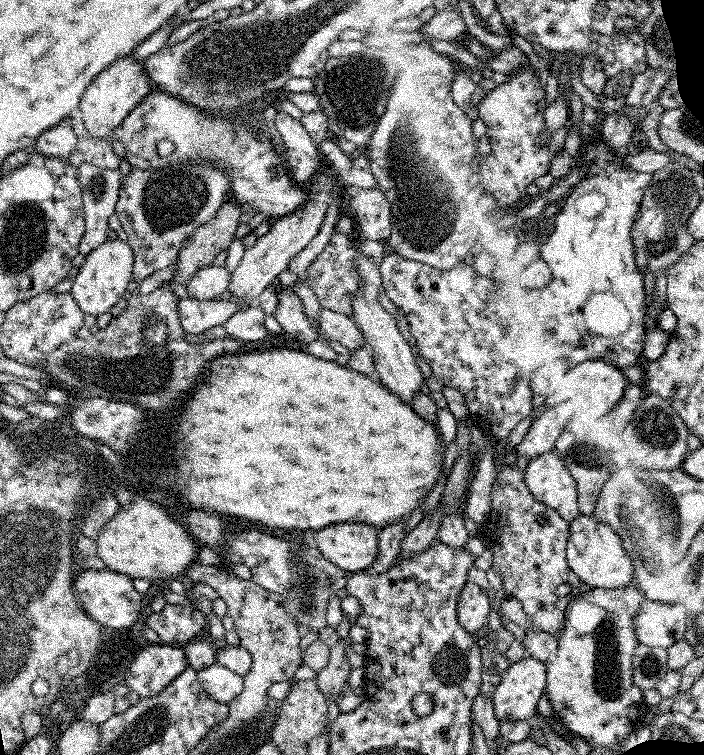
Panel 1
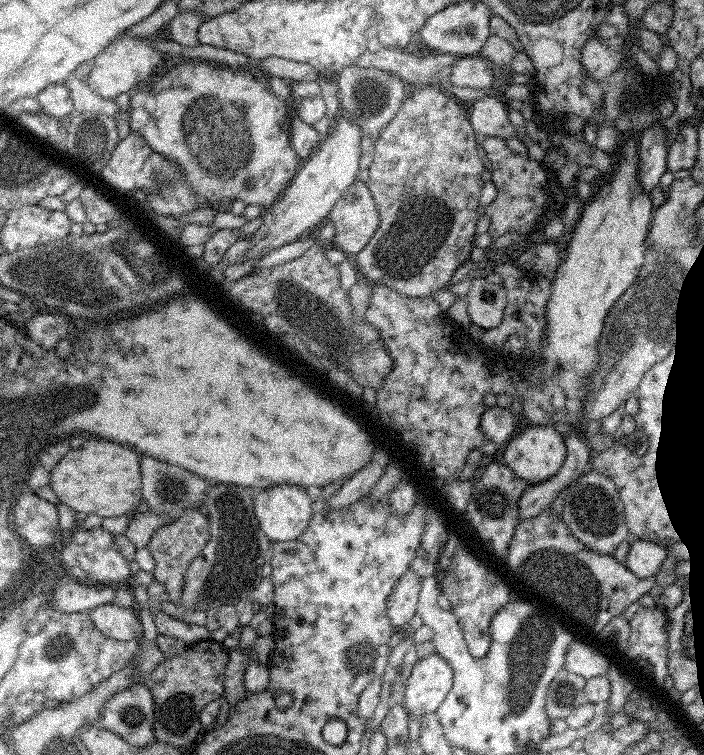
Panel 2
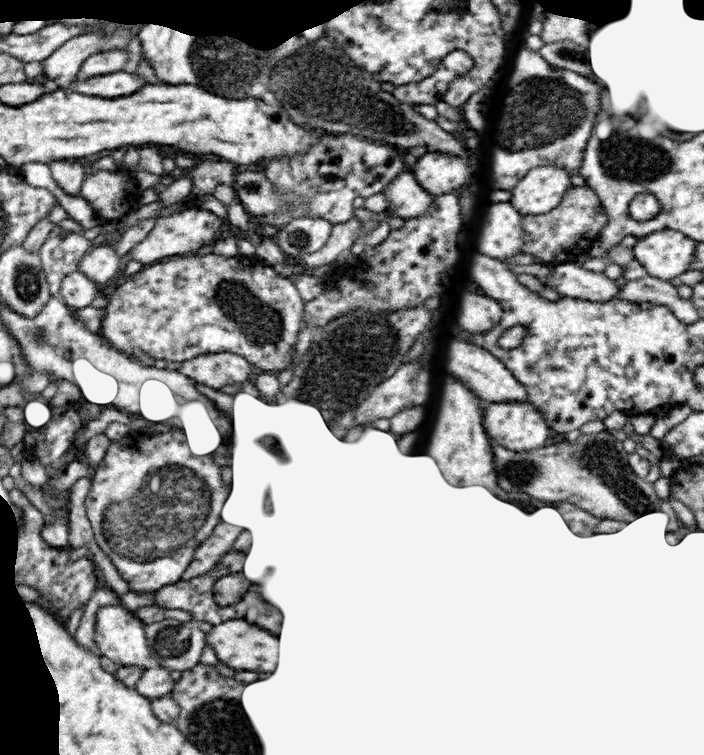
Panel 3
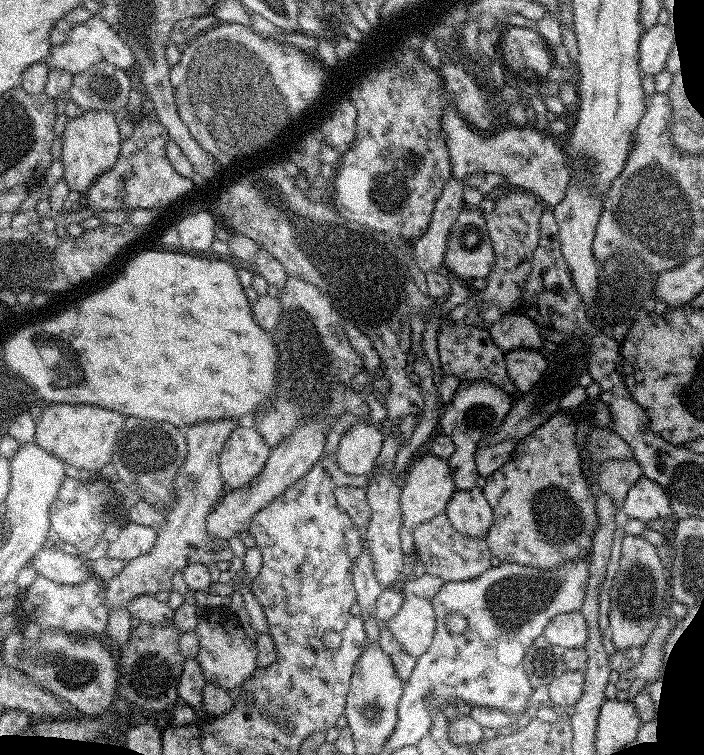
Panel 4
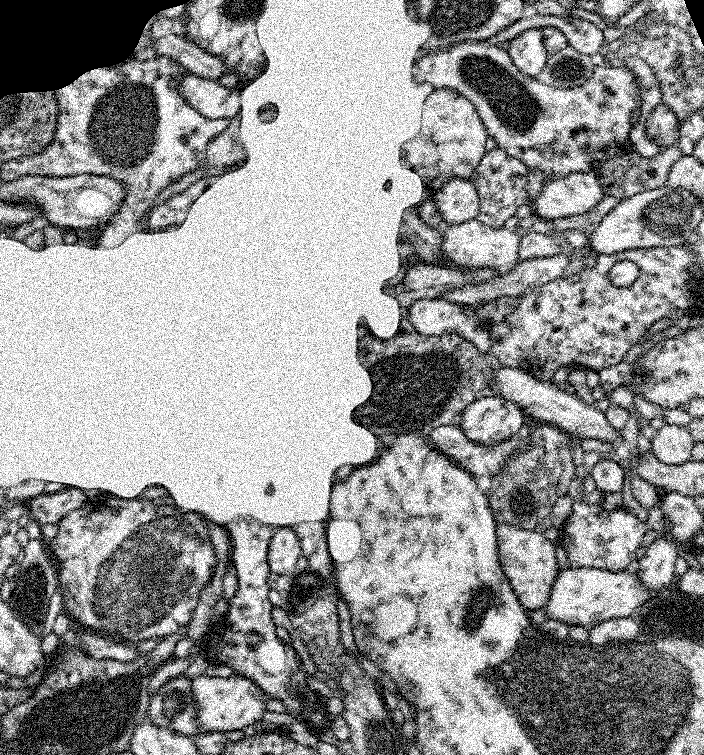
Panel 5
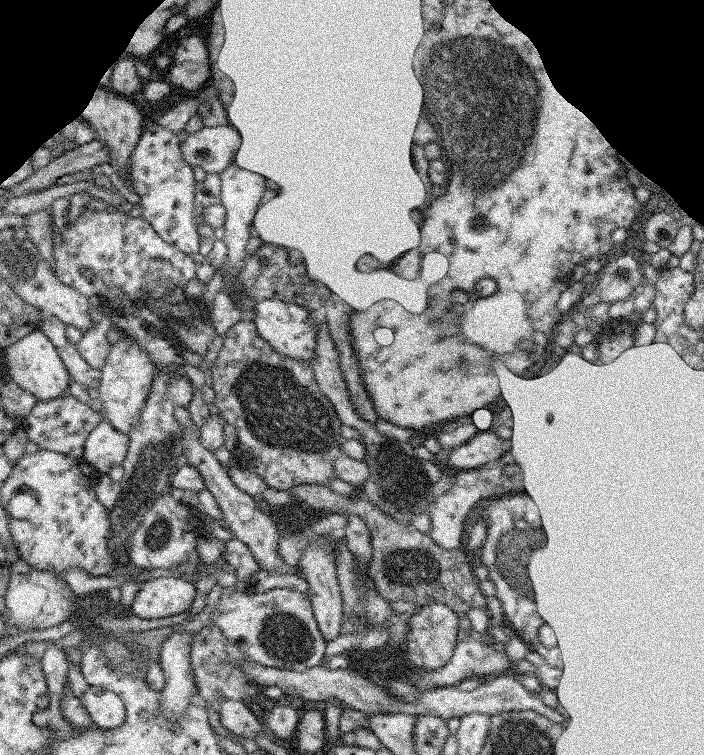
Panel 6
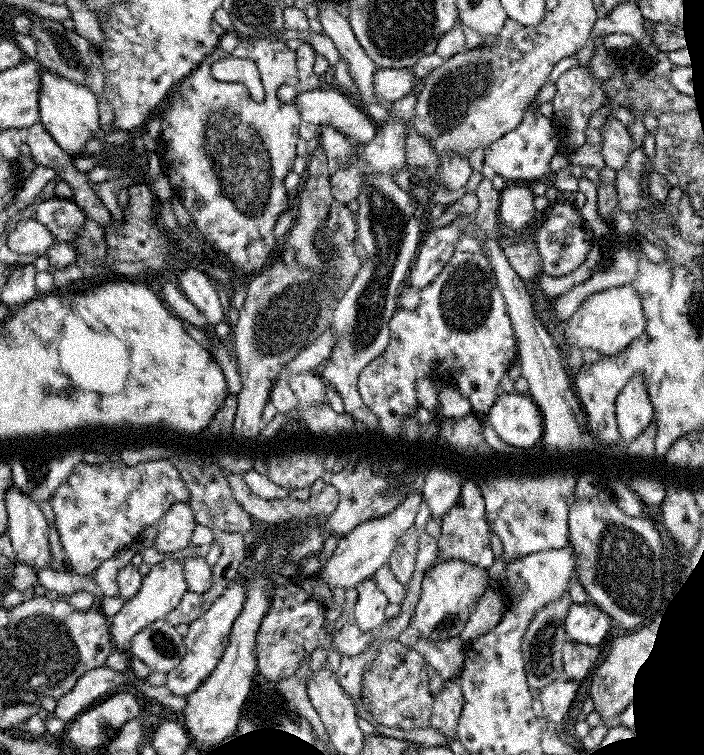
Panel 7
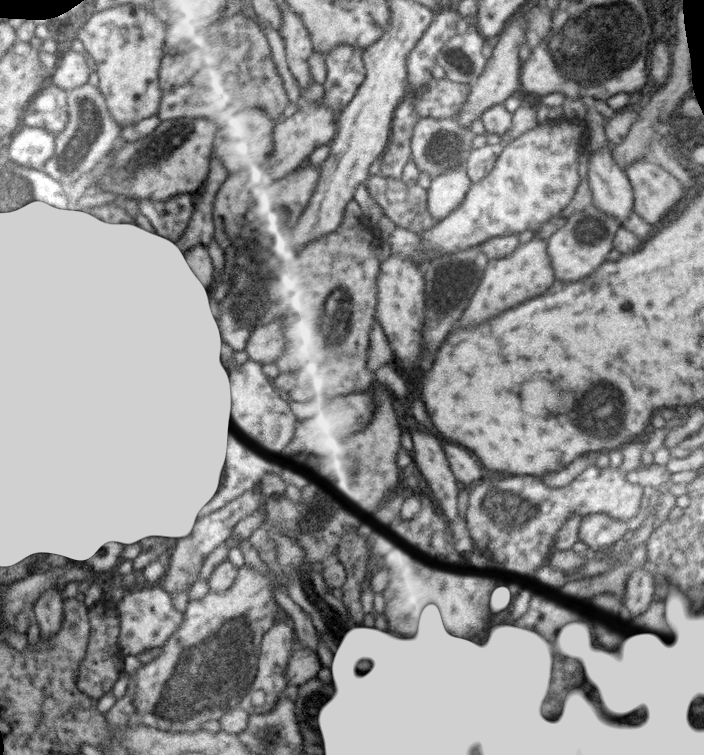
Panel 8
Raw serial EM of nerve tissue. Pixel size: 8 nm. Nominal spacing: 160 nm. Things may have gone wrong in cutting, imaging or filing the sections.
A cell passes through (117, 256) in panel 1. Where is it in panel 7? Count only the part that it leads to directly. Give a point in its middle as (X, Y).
(68, 111)

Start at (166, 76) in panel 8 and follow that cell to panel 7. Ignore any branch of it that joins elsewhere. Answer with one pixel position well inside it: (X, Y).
(448, 703)

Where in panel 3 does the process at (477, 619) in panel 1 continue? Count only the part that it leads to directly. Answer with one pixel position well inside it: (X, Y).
(571, 280)

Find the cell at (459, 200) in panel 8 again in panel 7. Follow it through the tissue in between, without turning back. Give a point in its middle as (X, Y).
(174, 530)

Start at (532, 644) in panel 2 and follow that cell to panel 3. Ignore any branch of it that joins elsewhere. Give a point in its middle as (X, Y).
(698, 180)

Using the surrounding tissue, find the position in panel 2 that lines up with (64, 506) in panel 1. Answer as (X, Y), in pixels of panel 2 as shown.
(14, 421)

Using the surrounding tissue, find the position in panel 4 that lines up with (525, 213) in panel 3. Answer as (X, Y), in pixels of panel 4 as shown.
(456, 510)

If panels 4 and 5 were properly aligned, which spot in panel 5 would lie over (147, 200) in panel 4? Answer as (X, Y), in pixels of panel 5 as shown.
(267, 632)

